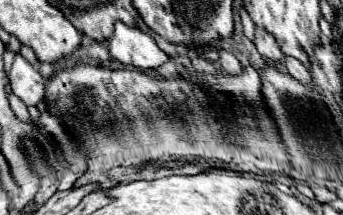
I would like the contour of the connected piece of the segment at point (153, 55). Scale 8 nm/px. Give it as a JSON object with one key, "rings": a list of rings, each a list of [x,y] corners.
{"rings":[[[116,22],[108,46],[114,60],[140,70],[154,70],[168,62],[168,54],[158,48],[150,34],[142,32],[140,28],[130,28],[122,22]]]}

